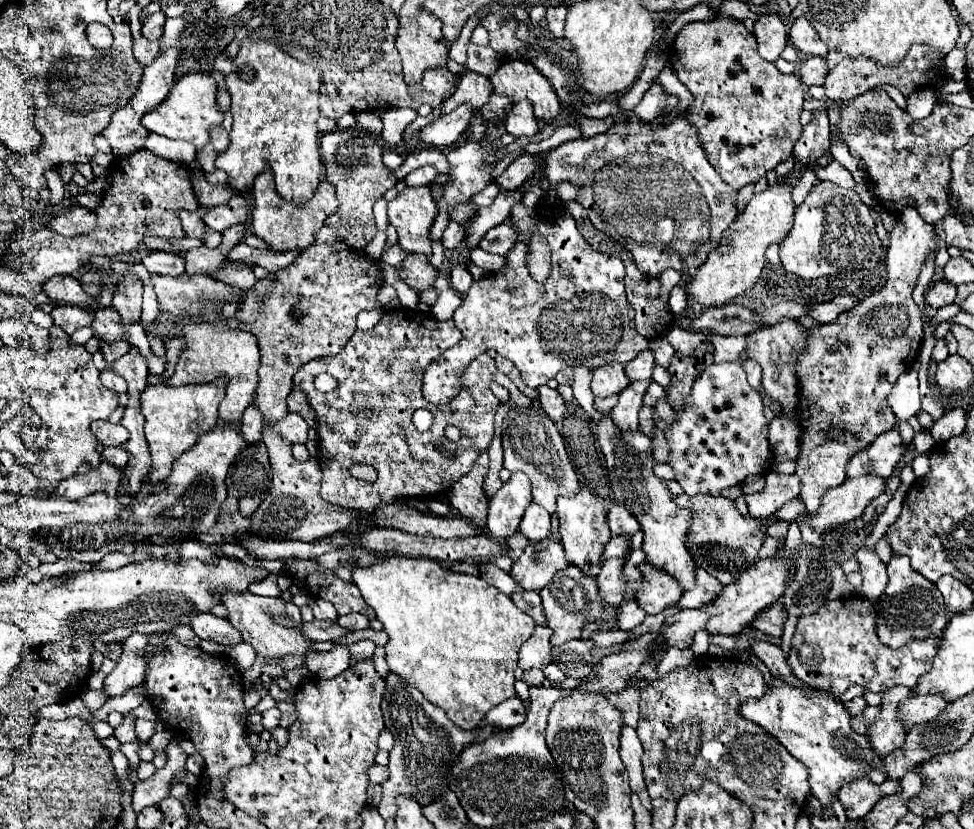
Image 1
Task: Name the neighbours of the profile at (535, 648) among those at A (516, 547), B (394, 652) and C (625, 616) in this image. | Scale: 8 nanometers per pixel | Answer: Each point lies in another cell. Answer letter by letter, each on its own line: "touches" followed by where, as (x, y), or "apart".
A: apart
B: touches (522, 644)
C: apart

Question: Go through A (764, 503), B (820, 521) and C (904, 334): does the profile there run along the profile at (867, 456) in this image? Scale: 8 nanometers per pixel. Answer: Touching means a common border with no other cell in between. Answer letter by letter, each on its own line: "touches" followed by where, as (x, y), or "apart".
A: apart
B: touches (867, 474)
C: touches (863, 448)

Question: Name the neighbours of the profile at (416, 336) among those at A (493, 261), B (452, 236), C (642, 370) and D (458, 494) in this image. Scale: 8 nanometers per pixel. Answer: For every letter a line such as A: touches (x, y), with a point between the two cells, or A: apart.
A: apart
B: apart
C: apart
D: touches (468, 472)

